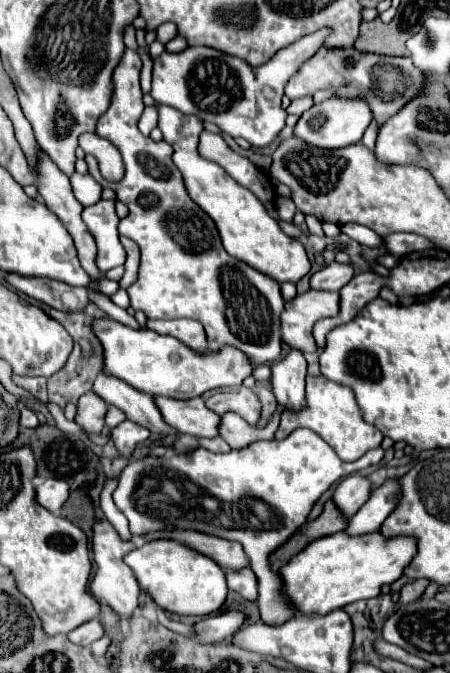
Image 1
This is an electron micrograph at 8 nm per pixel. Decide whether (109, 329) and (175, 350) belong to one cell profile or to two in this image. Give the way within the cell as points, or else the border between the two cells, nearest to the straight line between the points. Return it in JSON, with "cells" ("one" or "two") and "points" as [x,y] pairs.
{"cells":"one","points":[[142,341]]}

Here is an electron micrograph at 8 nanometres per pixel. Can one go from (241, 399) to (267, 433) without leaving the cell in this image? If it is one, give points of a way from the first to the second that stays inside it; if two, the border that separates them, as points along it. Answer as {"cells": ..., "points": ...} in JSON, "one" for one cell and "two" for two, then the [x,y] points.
{"cells":"two","points":[[220,415],[235,412],[237,415],[242,416],[248,424],[252,426],[257,425]]}

